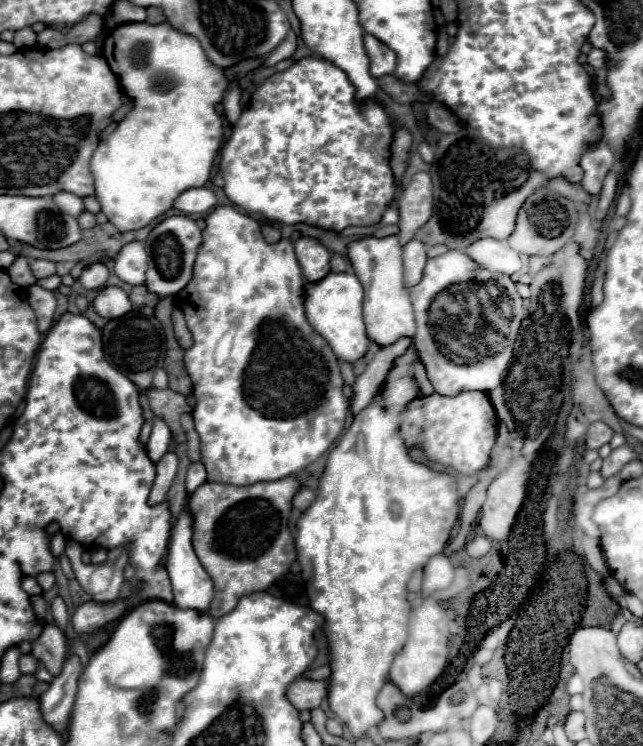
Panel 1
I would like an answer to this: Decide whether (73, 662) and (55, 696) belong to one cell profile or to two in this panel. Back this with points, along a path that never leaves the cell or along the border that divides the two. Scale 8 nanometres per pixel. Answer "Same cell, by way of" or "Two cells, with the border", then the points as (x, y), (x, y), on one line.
Same cell, by way of (56, 690)

